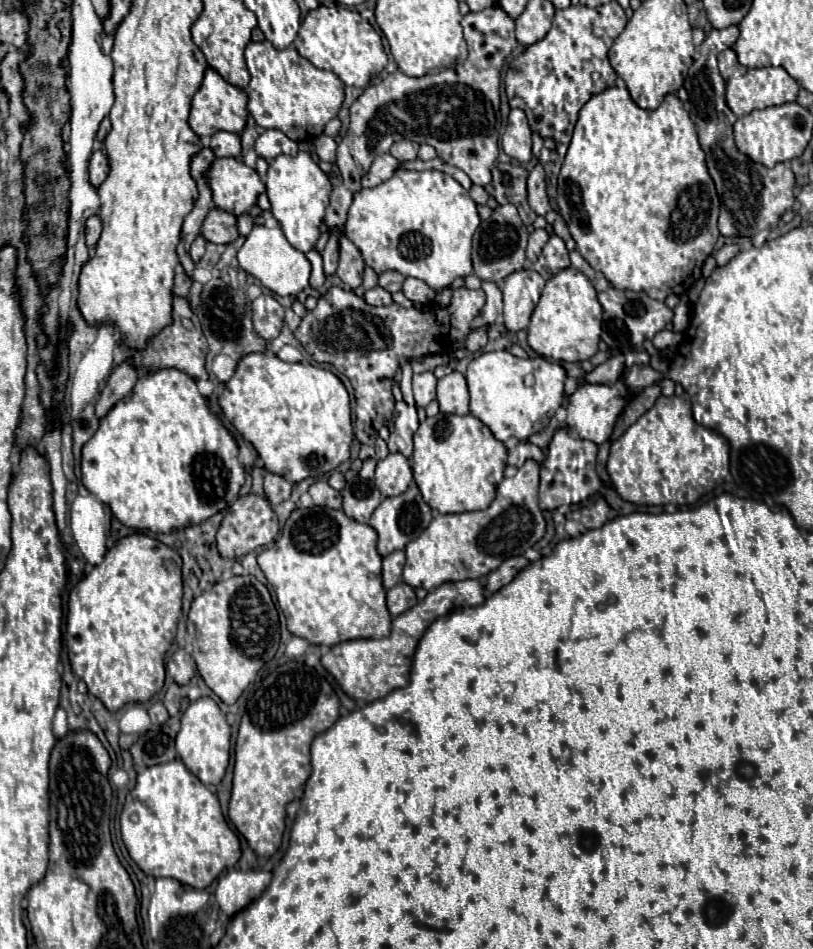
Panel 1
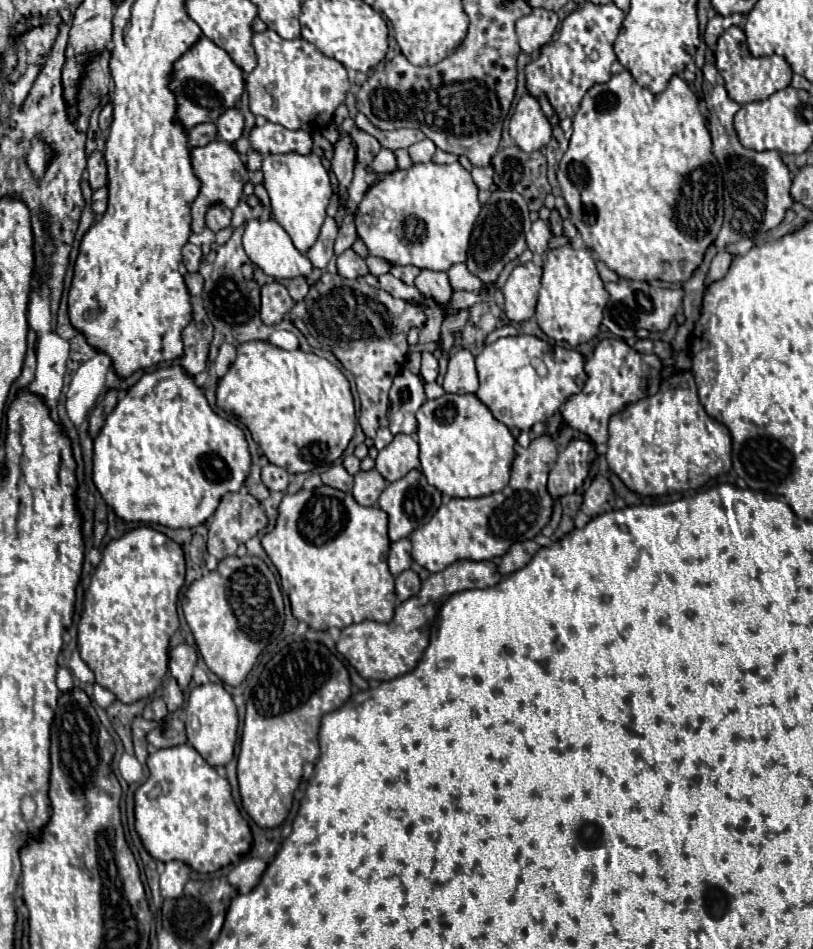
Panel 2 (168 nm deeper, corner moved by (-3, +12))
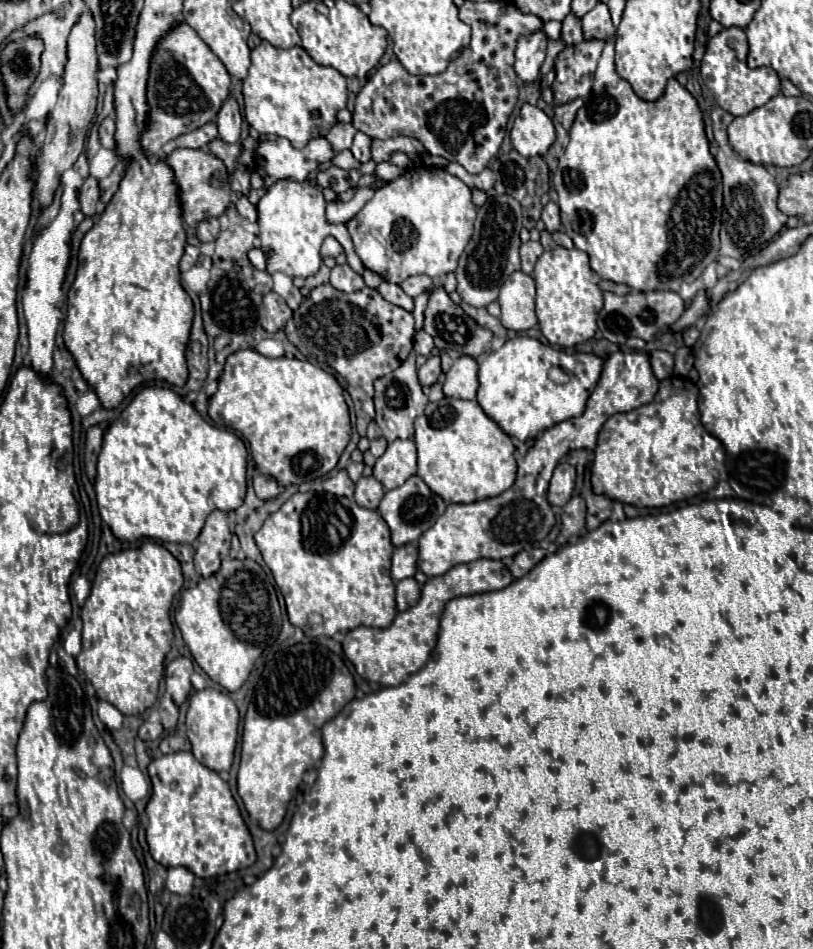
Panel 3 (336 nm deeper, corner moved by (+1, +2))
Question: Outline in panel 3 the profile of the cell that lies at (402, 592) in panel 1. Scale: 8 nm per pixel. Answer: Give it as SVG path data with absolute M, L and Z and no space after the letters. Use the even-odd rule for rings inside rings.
M414 578L396 582L396 604L398 604L400 612L414 606L418 602L418 598L420 598L420 586Z

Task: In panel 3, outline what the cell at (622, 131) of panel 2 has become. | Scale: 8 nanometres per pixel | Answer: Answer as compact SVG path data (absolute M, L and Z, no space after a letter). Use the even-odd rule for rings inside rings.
M672 78L668 82L664 96L654 100L654 102L646 102L646 100L638 98L626 80L620 80L616 86L606 88L600 94L592 94L576 114L576 120L574 120L572 130L570 130L570 142L564 150L564 156L558 162L558 170L552 176L552 184L558 192L558 206L560 206L564 232L572 238L572 242L578 250L582 250L590 256L590 268L602 280L628 284L630 288L634 288L638 292L652 292L652 290L678 292L684 282L688 282L688 284L694 282L704 272L704 268L718 258L718 248L720 248L718 232L720 232L720 216L722 216L720 170L718 170L714 156L710 154L710 148L708 148L708 140L704 134L704 122L702 122L698 102L694 100L694 96L684 86L678 84L676 78Z

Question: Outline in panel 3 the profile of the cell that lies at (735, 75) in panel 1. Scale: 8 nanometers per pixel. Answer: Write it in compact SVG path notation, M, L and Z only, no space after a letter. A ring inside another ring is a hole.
M724 28L720 34L708 40L700 74L704 84L714 94L720 108L732 116L746 116L754 108L764 106L770 98L780 94L780 78L772 68L748 68L748 42L742 28Z

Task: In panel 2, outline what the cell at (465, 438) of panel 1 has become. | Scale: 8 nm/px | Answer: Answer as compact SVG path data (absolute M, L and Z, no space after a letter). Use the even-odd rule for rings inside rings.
M444 394L436 400L426 400L416 412L418 420L418 444L420 444L420 462L422 472L434 488L450 498L478 498L500 492L508 480L514 462L514 436L510 430L498 422L486 404L482 404L474 394Z

